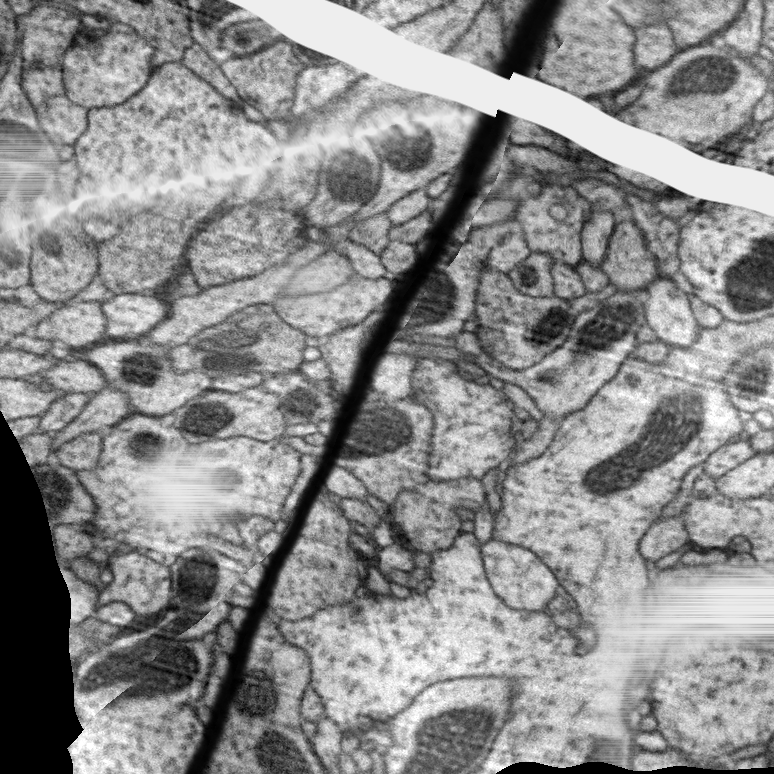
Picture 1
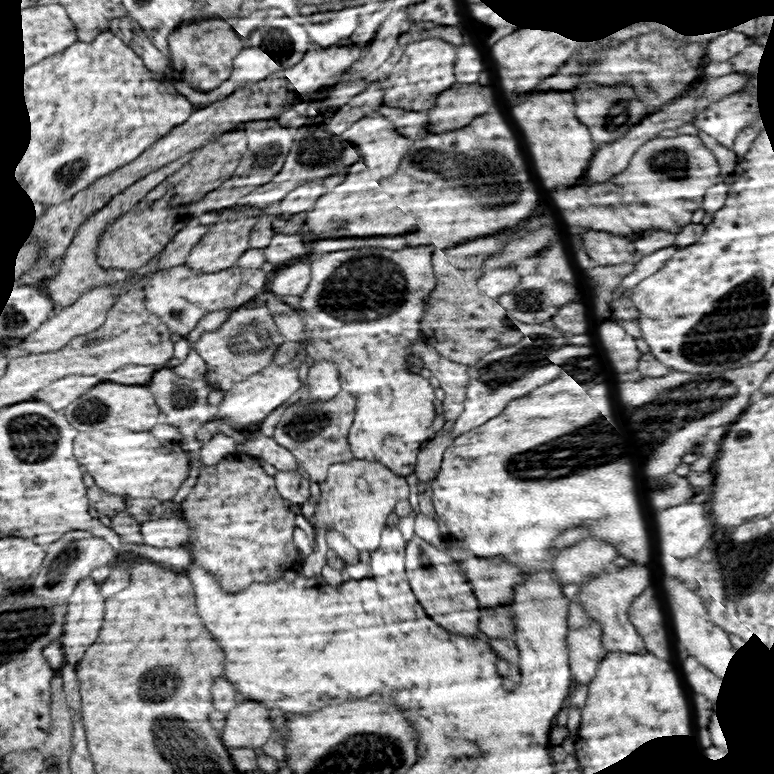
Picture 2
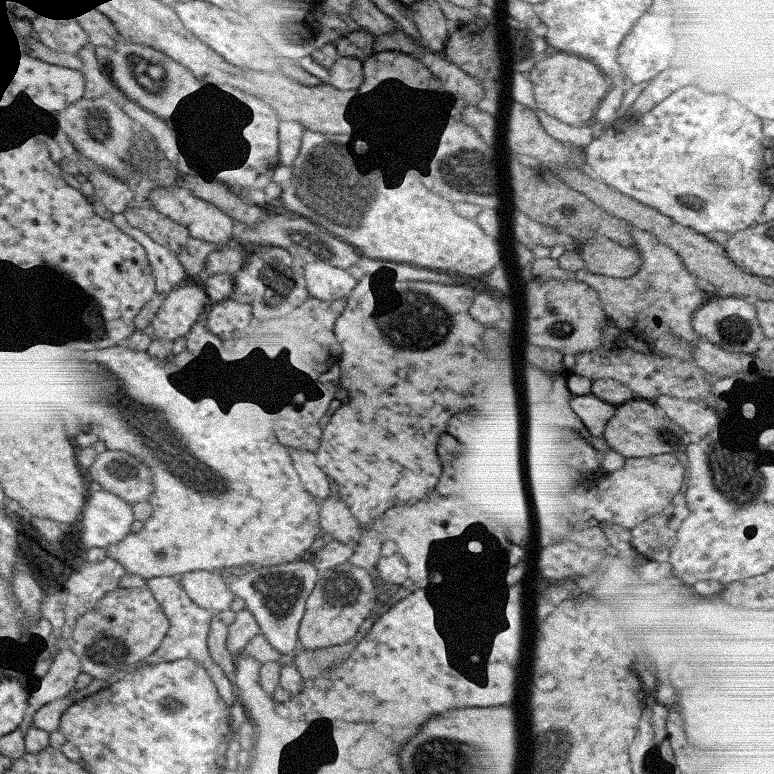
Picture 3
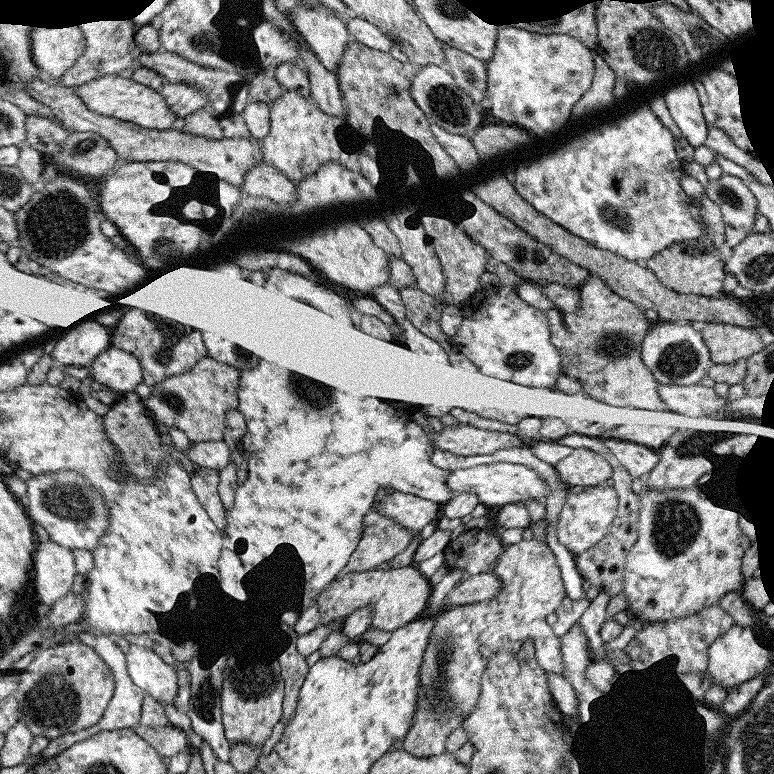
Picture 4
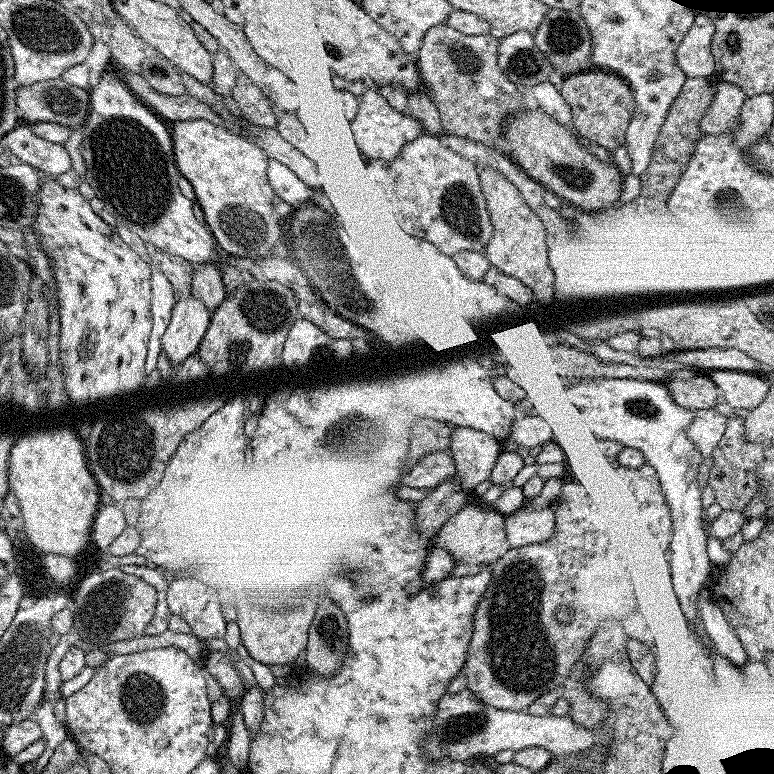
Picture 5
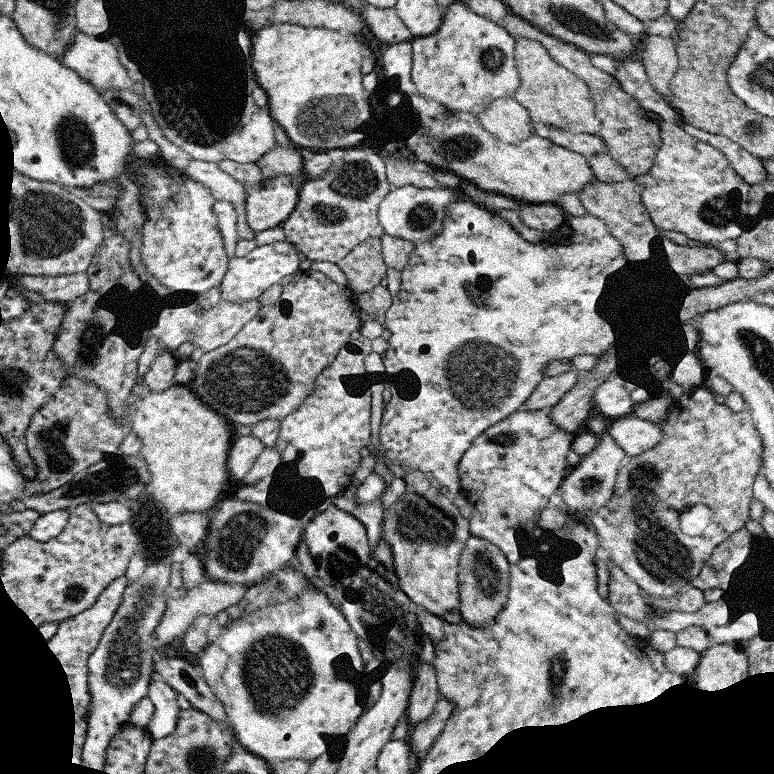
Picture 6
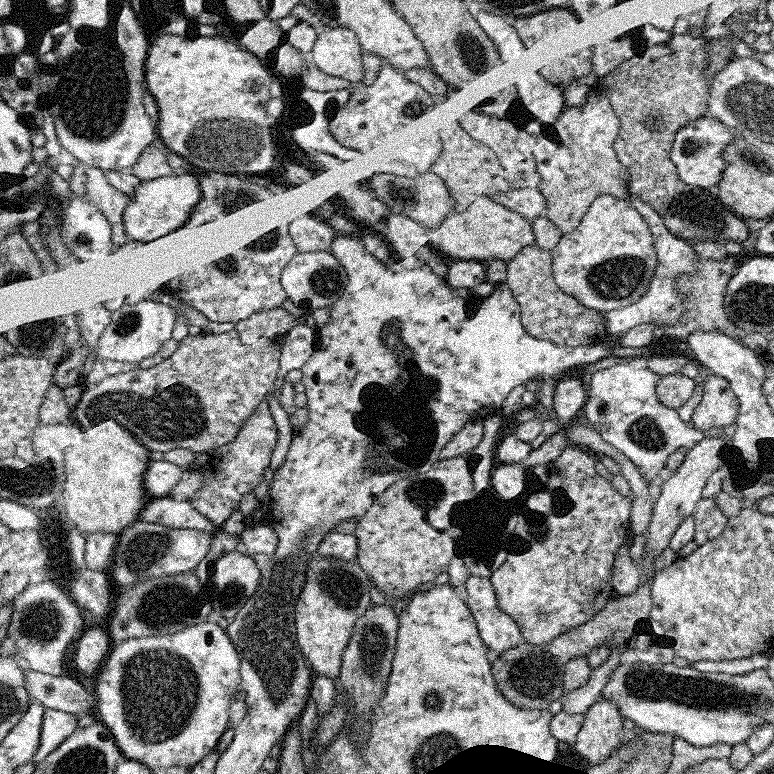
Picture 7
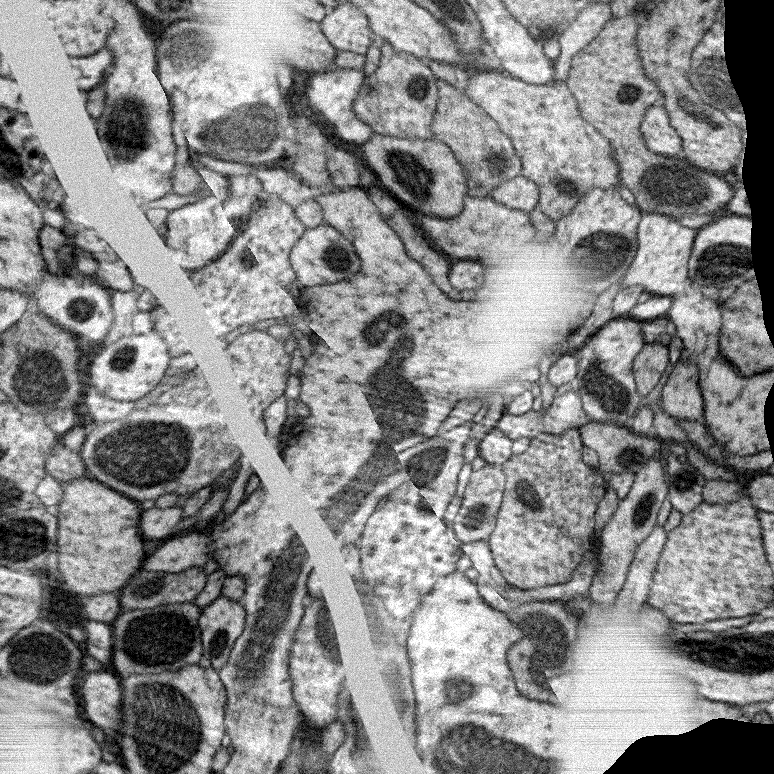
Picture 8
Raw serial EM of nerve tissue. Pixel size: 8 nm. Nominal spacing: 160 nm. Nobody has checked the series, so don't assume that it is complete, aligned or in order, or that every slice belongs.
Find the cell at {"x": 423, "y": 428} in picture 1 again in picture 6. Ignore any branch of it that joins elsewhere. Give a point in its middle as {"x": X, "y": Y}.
{"x": 553, "y": 386}

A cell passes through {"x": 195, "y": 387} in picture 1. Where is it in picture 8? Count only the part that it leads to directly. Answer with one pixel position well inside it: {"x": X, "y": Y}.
{"x": 681, "y": 395}

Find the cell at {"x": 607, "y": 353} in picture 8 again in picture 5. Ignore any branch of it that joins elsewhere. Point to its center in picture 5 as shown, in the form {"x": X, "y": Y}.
{"x": 637, "y": 412}

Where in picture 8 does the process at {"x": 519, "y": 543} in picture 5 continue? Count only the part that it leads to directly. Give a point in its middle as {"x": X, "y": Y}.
{"x": 495, "y": 448}

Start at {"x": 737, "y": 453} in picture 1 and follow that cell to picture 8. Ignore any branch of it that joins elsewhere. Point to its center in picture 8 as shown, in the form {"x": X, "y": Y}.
{"x": 187, "y": 440}

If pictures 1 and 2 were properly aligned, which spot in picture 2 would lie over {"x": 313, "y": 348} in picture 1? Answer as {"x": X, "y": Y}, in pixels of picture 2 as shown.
{"x": 190, "y": 337}

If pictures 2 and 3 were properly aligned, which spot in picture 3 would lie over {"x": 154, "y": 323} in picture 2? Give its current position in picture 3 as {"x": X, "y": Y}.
{"x": 574, "y": 338}

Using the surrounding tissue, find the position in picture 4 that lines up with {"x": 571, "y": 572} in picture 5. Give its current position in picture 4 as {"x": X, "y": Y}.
{"x": 495, "y": 618}

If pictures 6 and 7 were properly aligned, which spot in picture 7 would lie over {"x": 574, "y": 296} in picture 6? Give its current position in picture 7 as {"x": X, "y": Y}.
{"x": 477, "y": 351}

